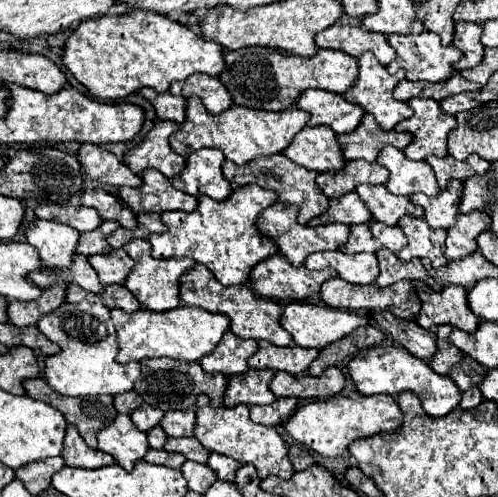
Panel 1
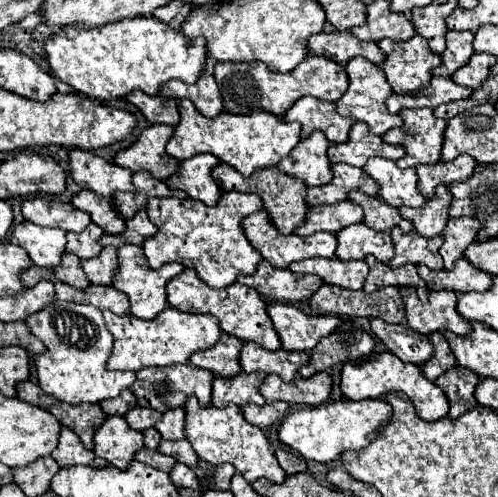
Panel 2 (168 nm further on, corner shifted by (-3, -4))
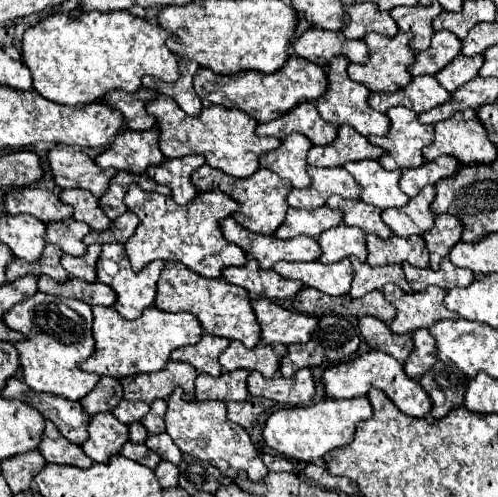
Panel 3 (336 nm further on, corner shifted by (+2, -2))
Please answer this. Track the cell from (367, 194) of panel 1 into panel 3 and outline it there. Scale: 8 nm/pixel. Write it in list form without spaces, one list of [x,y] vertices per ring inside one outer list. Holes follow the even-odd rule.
[[[332,195],[326,201],[326,207],[340,209],[344,213],[344,225],[348,227],[358,227],[364,233],[376,233],[380,239],[386,239],[392,235],[390,229],[384,225],[384,221],[380,219],[382,211],[378,207],[370,207],[366,203],[360,203],[358,199],[348,201],[338,195]]]

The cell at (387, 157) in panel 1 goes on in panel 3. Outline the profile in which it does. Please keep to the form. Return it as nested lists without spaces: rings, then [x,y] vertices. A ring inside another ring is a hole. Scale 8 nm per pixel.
[[[350,161],[344,169],[360,185],[360,201],[380,209],[402,207],[408,203],[408,197],[398,189],[400,171],[386,171],[378,161]]]

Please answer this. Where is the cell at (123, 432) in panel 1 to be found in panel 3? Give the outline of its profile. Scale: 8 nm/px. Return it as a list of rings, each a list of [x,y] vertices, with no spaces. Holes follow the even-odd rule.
[[[96,413],[88,425],[88,441],[82,445],[84,453],[98,463],[106,463],[112,455],[118,455],[128,441],[128,427],[120,423],[112,413]]]

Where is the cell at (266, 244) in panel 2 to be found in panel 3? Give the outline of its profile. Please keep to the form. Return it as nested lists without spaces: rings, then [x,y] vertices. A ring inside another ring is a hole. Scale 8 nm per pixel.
[[[232,217],[222,219],[220,231],[226,241],[242,247],[248,257],[254,257],[262,269],[272,269],[278,261],[316,261],[320,257],[320,245],[312,237],[294,237],[288,241],[276,239],[274,235],[252,233]]]

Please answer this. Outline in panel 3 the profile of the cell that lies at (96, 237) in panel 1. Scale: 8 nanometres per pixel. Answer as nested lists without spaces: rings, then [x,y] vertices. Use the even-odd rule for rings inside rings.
[[[74,219],[54,221],[46,223],[46,243],[58,245],[68,255],[84,255],[86,245],[82,243],[84,235],[90,233],[90,227],[86,223],[78,223]]]

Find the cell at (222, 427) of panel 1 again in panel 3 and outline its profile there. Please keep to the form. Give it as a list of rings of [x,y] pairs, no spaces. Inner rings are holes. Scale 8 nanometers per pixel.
[[[178,387],[178,391],[170,395],[166,405],[166,433],[172,437],[172,441],[182,453],[212,463],[224,477],[230,479],[234,479],[236,473],[244,471],[252,481],[260,481],[268,473],[248,433],[226,419],[226,405],[222,401],[184,401],[182,389]]]

